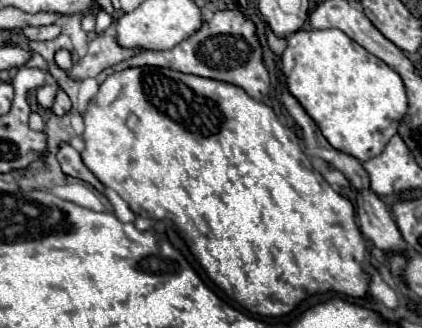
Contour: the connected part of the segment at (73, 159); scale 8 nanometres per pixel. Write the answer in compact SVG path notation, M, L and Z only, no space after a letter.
M61 144L57 158L59 158L61 168L63 168L63 172L65 172L67 176L79 178L79 180L91 184L95 190L103 192L105 186L93 176L93 172L89 172L89 168L85 168L85 164L83 164L83 160L81 160L81 154L79 154L75 148L71 148L69 144Z

